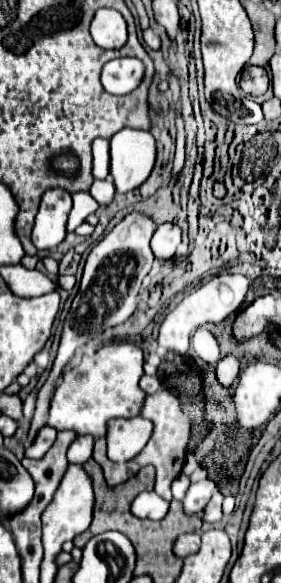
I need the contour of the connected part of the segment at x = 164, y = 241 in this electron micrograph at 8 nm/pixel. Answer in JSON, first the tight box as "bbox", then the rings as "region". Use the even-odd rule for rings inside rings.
{"bbox":[150,223,182,259],"region":[[[174,223],[158,225],[158,229],[150,241],[150,247],[152,247],[156,259],[172,259],[176,255],[178,245],[180,245],[182,235],[164,235],[164,227],[178,227],[178,225],[174,225]]]}

